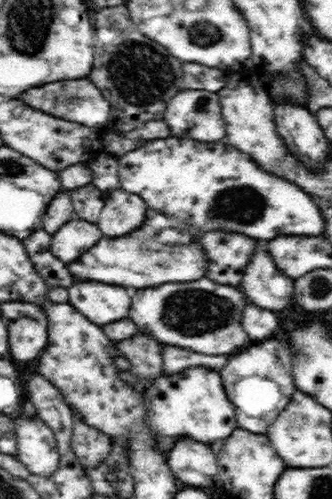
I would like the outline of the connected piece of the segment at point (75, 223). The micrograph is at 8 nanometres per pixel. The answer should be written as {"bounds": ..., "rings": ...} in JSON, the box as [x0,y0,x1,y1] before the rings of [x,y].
{"bounds":[51,217,104,261],"rings":[[[74,217],[51,234],[51,253],[61,261],[77,261],[99,239],[104,239],[97,224]]]}

